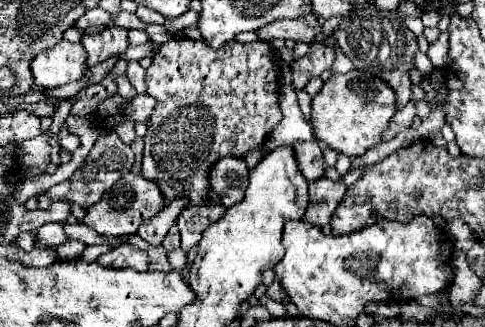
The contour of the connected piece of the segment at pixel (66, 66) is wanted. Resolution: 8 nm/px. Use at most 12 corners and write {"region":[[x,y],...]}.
{"region":[[61,40],[31,64],[39,88],[75,82],[87,68],[81,42]]}

